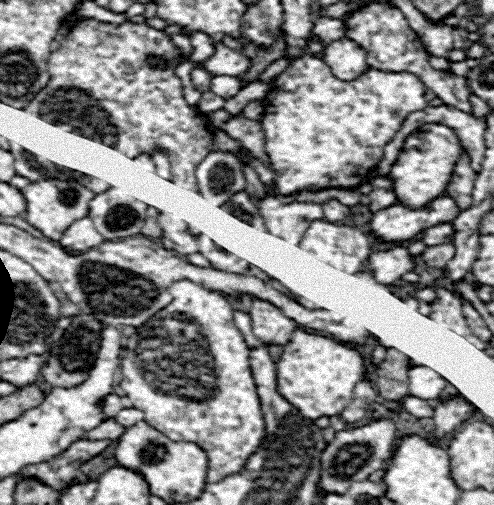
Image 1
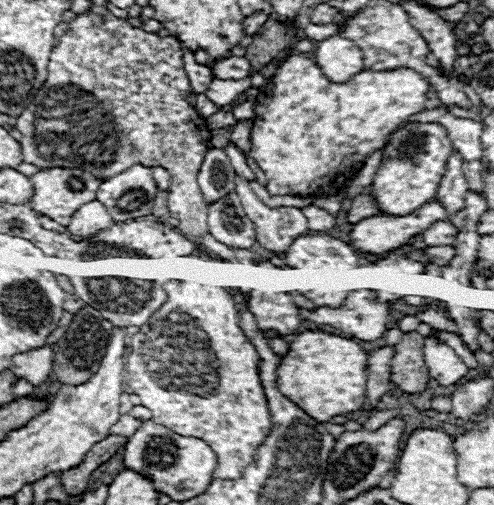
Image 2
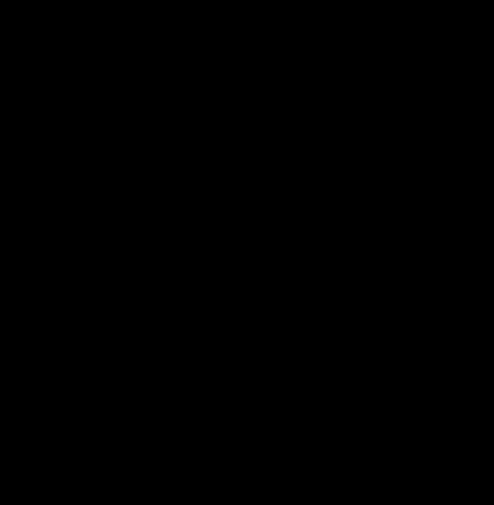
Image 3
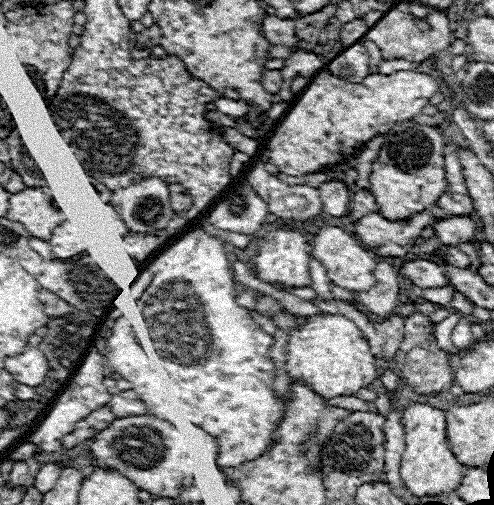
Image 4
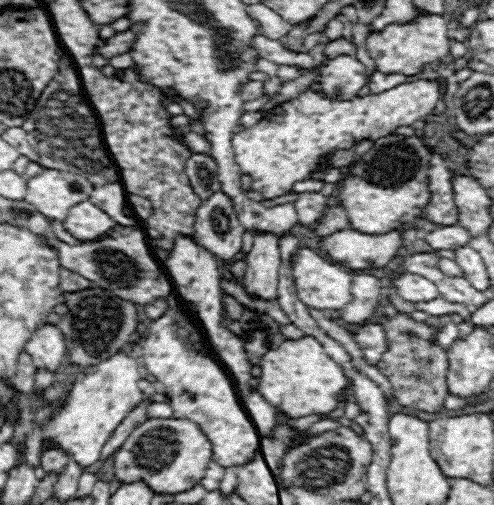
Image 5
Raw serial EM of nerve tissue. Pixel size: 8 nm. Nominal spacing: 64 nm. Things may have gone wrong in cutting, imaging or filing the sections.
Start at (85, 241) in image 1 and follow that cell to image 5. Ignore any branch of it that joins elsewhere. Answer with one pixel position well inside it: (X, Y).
(88, 220)

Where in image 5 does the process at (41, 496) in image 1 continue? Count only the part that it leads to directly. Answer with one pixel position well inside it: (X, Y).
(54, 463)

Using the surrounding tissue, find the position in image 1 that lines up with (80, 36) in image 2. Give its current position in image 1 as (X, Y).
(80, 39)

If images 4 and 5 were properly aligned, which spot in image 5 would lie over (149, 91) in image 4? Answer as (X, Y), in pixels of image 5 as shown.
(116, 97)

